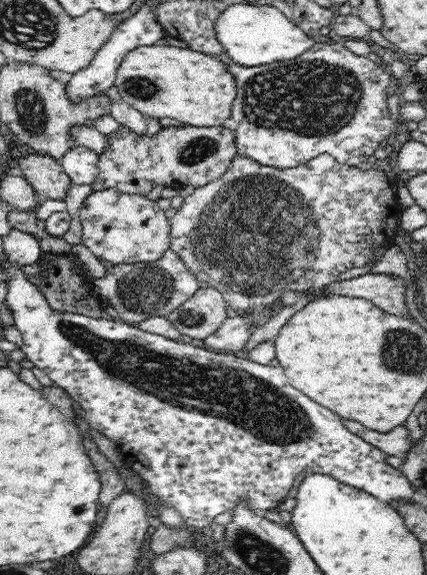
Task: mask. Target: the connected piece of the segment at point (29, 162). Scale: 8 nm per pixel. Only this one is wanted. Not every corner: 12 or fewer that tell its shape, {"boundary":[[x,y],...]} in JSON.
{"boundary":[[43,154],[16,167],[42,200],[63,200],[72,185],[61,163]]}

